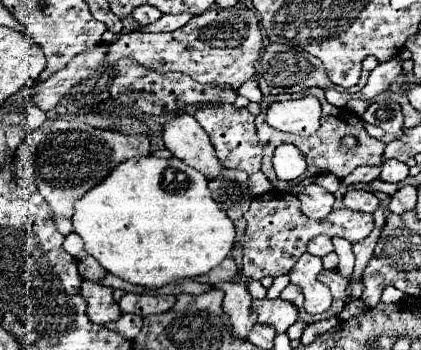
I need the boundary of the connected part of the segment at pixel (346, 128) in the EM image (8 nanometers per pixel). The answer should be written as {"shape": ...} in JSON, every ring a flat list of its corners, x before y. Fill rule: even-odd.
{"shape":[[326,100,322,102,322,126,320,126,318,132,312,134,312,136,296,136,296,134,288,134,288,132,274,130,272,126,266,124,264,114,256,118,256,128,258,128,258,138,260,138,262,146,264,146,262,172,268,176,268,180,272,182,272,186,274,186,276,190,290,190,290,186,294,186,294,182,296,182,296,180,292,180,292,182,278,180,278,176,276,176,276,172,274,172,274,168,272,168,272,154,274,154,274,148,276,148,278,144,290,142,290,144,294,144,294,146,306,156,308,168,306,168,304,176,310,176,310,174,314,174,314,172,332,172,332,174,336,174,338,178,348,176,354,168,358,168,358,166,362,166,362,164,366,164,366,166,376,166,376,164,380,164,380,158,382,158,382,152,384,152,384,146,386,146,384,142,380,142,380,140,376,140,376,138,370,138,370,136,366,134,364,122,362,122,360,116,352,114,352,112,346,110,346,108,340,110,340,108,332,106,332,104,328,104],[346,136,354,136,354,138,358,140,358,144,356,144,354,148,344,148,344,146,342,146,342,138,346,138]]}

